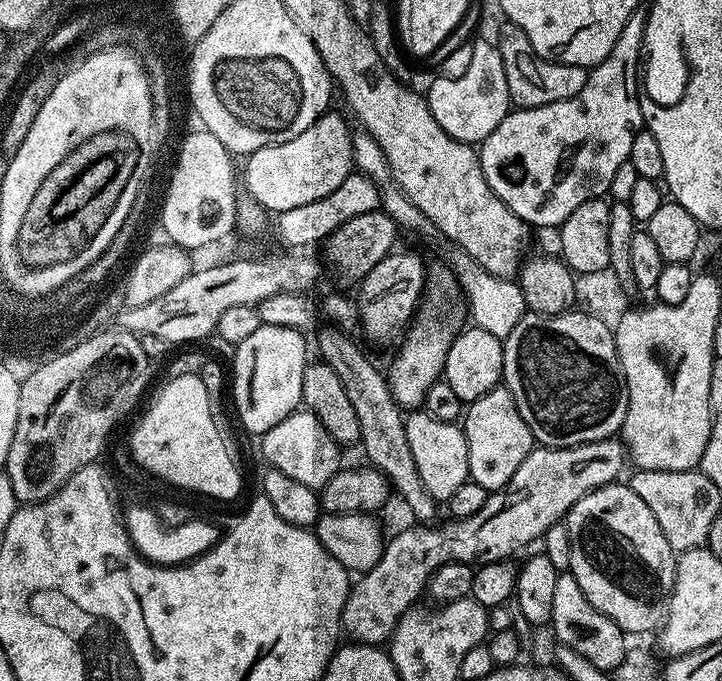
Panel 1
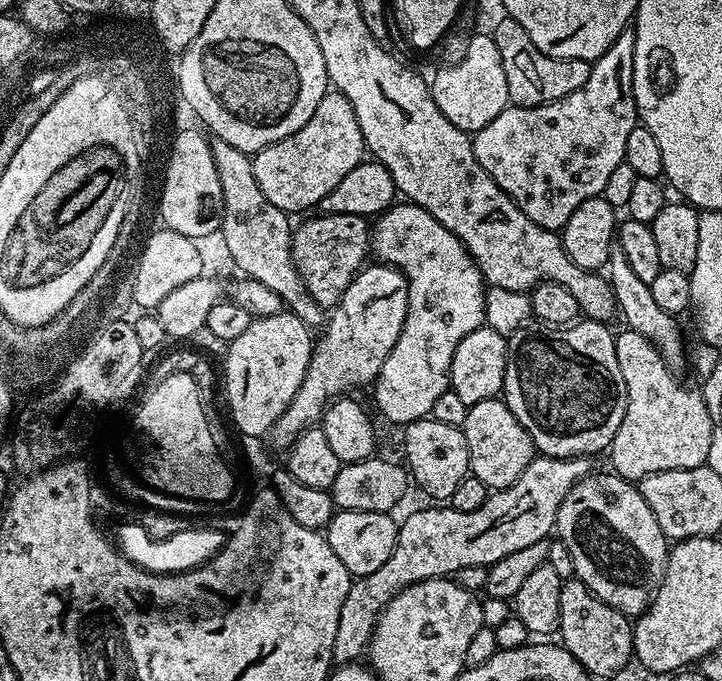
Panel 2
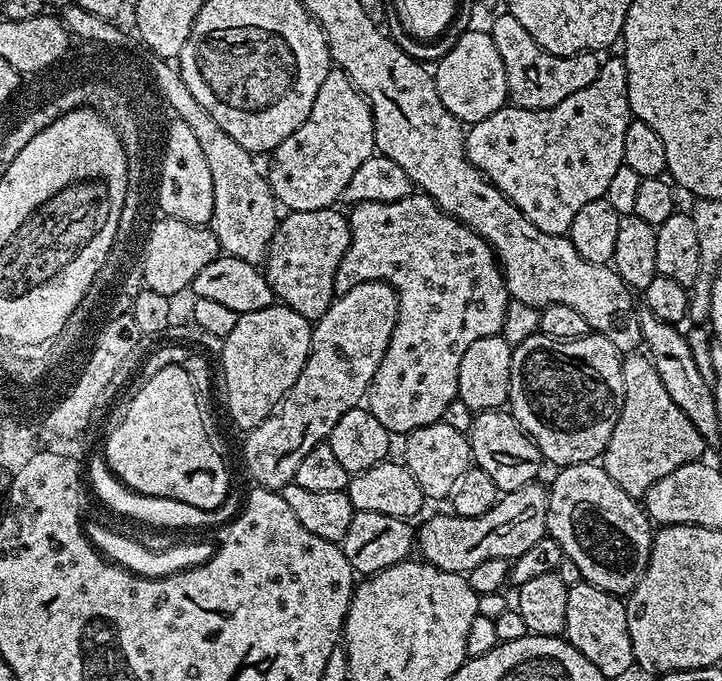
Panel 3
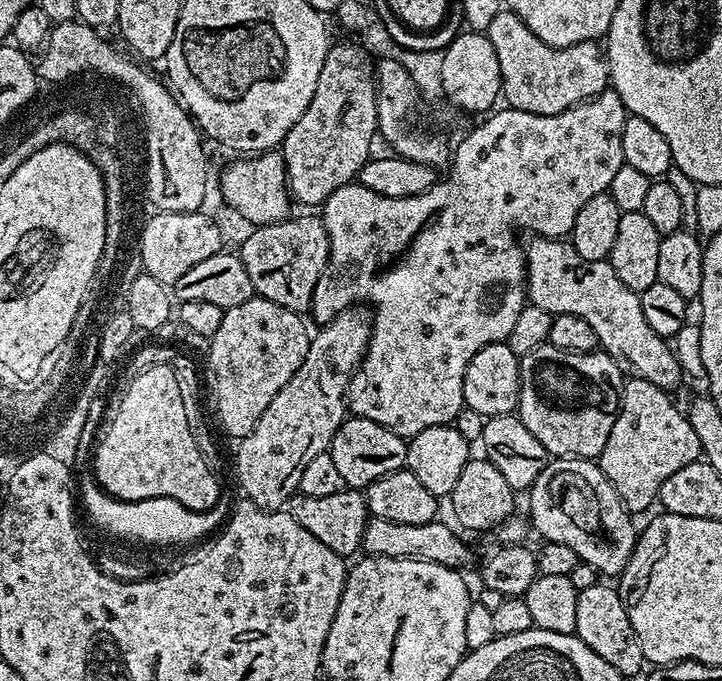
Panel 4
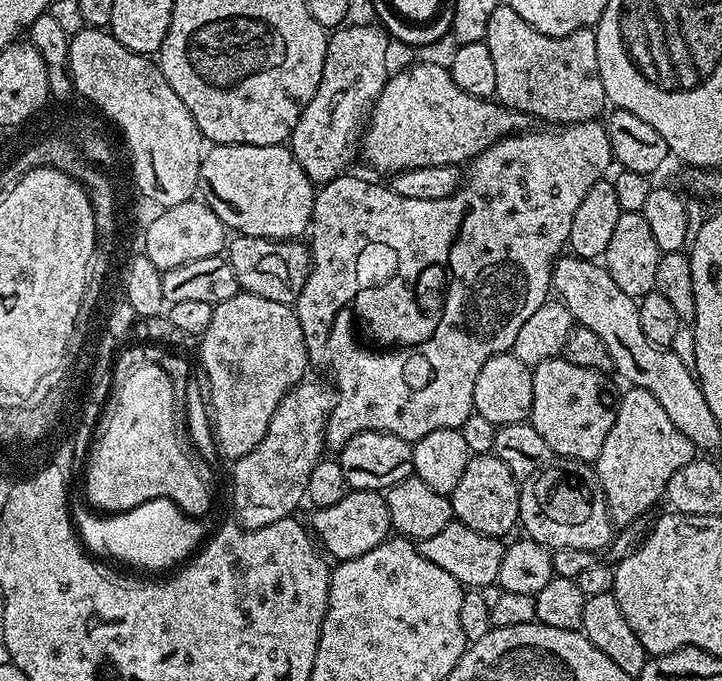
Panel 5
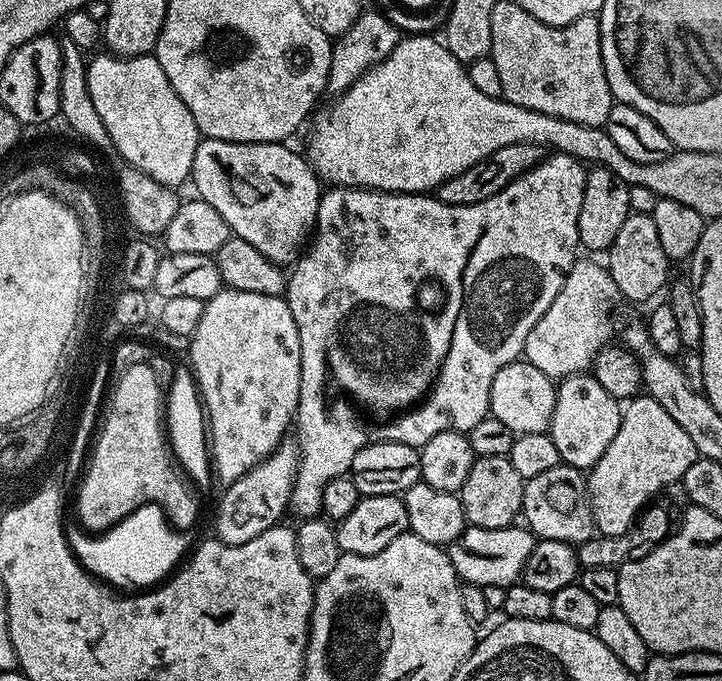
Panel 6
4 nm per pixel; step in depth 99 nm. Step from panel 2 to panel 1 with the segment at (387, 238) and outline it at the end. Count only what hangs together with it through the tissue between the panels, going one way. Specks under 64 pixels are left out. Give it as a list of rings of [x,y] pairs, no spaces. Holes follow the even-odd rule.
[[[438,262],[426,272],[424,295],[412,317],[406,331],[404,341],[392,360],[392,365],[386,368],[388,388],[401,409],[416,410],[421,407],[426,398],[426,390],[441,379],[446,366],[446,354],[452,343],[456,341],[456,303],[461,303],[460,285],[456,283],[456,275],[444,262]]]

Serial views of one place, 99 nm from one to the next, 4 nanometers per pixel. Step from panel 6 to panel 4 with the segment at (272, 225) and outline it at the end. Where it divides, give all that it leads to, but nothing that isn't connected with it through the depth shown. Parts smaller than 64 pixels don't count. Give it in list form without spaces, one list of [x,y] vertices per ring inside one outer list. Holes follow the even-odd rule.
[[[279,151],[259,153],[255,158],[236,158],[232,165],[220,176],[220,192],[224,200],[244,220],[249,220],[249,225],[259,226],[262,224],[273,224],[279,220],[289,219],[288,200],[288,175],[284,169],[284,158]]]

